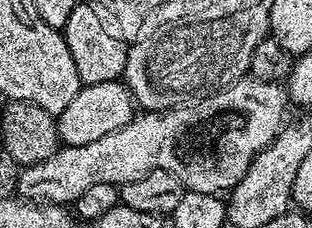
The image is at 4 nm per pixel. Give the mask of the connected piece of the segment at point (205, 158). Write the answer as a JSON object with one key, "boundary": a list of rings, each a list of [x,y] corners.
{"boundary":[[[244,76],[221,92],[209,96],[190,106],[179,106],[175,110],[152,110],[140,113],[131,119],[125,128],[101,136],[101,140],[92,140],[84,146],[63,146],[49,160],[41,164],[22,167],[19,173],[18,197],[23,200],[42,200],[53,206],[74,204],[77,196],[85,192],[92,184],[113,184],[124,186],[127,182],[141,180],[149,172],[169,172],[187,190],[222,195],[239,183],[241,176],[249,172],[253,160],[279,134],[285,125],[283,113],[289,107],[289,99],[284,87],[277,82],[257,80]]]}

